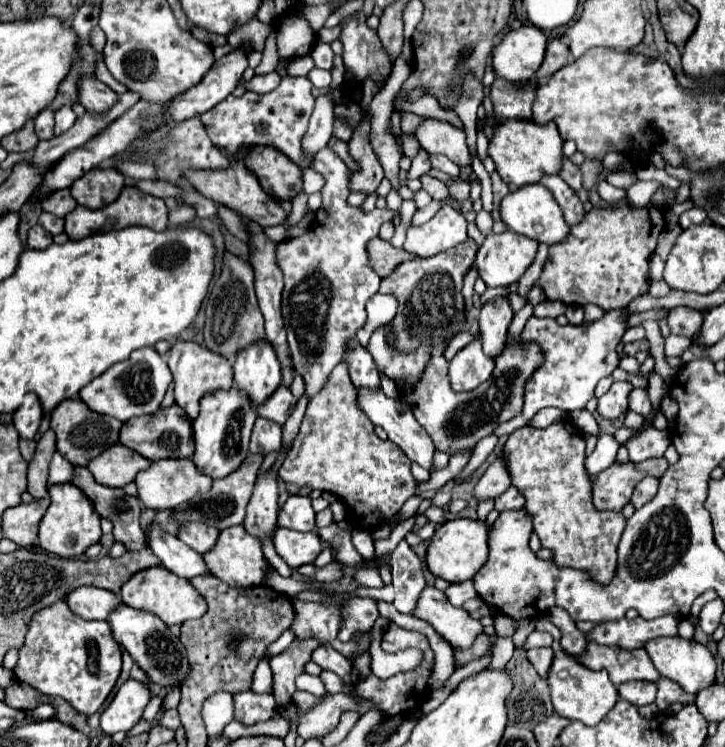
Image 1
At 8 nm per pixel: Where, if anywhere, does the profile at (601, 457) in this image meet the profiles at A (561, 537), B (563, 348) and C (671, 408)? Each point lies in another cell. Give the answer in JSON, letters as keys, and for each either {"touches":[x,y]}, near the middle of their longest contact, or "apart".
{"A":{"touches":[585,471]},"B":"apart","C":"apart"}

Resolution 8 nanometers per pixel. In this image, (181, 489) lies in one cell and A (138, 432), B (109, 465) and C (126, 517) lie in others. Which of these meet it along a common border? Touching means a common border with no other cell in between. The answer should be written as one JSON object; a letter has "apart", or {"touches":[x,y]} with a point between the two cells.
{"A":{"touches":[171,458]},"B":{"touches":[142,470]},"C":{"touches":[139,501]}}

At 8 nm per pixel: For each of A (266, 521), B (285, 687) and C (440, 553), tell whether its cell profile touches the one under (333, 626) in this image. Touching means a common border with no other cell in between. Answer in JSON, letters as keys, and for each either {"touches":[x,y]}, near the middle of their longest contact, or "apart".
{"A":"apart","B":{"touches":[310,637]},"C":"apart"}

